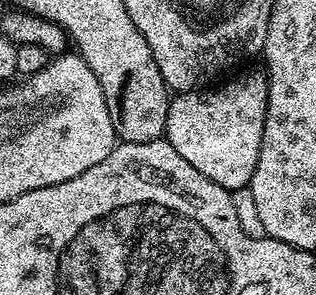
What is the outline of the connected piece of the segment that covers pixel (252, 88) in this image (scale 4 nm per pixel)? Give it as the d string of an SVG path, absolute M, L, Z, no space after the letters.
M258 67L224 85L175 94L166 119L166 140L212 182L231 191L247 186L258 162L268 81L265 70Z

